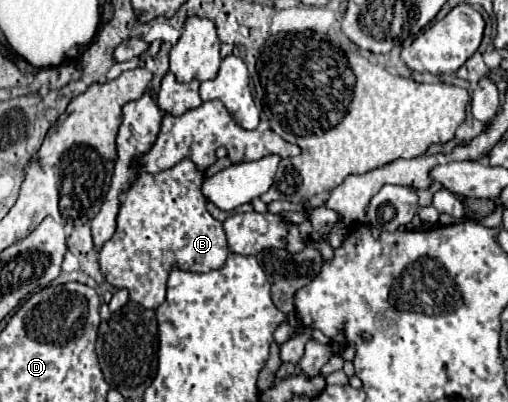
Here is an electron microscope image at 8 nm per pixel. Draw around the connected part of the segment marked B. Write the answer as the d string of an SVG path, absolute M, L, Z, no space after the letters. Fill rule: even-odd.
M182 159L178 165L156 175L142 171L130 185L118 213L116 233L98 253L100 271L106 275L106 281L116 289L128 289L130 301L146 309L156 309L164 301L172 265L198 273L224 265L228 257L226 235L222 223L206 209L202 195L204 177L204 171L190 159Z

